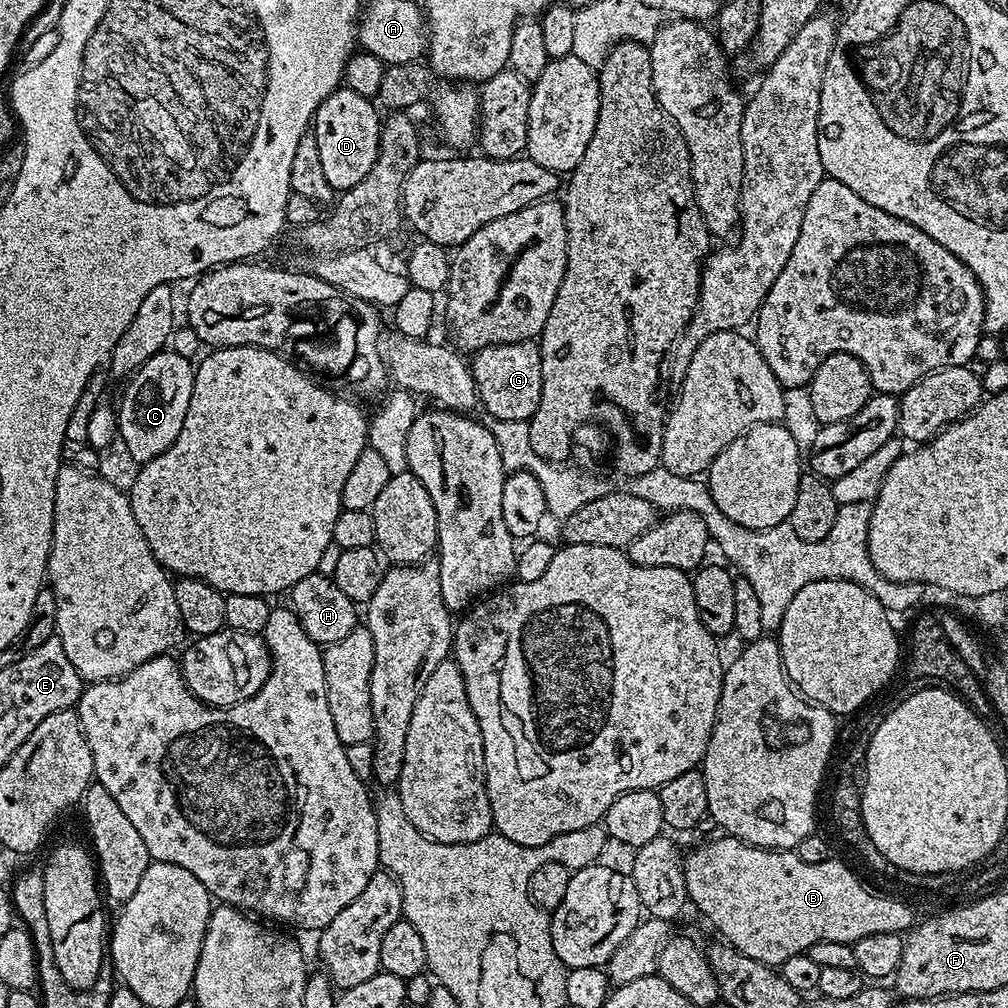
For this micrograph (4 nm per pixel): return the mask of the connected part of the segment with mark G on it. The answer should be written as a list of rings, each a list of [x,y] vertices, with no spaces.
[[[536,340],[482,348],[471,357],[470,367],[479,407],[484,407],[492,420],[529,420],[538,410],[538,398],[542,398],[542,358]]]

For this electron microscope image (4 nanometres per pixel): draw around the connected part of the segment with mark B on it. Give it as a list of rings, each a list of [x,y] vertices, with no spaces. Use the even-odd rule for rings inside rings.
[[[724,834],[721,837],[721,840],[712,840],[709,844],[694,849],[689,856],[687,853],[686,859],[683,861],[686,890],[691,907],[696,907],[724,935],[721,937],[733,948],[746,954],[746,958],[754,958],[763,964],[778,966],[782,962],[786,962],[786,958],[794,958],[794,954],[807,952],[810,946],[814,946],[818,942],[842,942],[853,945],[870,934],[894,934],[895,932],[904,934],[913,927],[912,912],[902,901],[895,900],[892,896],[883,896],[880,892],[871,892],[842,861],[836,860],[837,858],[829,858],[826,862],[818,862],[818,866],[810,866],[810,862],[802,862],[802,858],[798,858],[795,851],[792,850],[755,848],[752,844],[747,844],[745,840],[737,840],[735,836]]]

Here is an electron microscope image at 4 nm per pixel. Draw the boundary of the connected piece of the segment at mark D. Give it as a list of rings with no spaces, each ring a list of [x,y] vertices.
[[[347,86],[337,88],[318,106],[314,135],[318,142],[318,154],[322,157],[322,170],[334,190],[358,186],[358,182],[370,174],[370,166],[374,166],[380,149],[382,116],[376,110],[377,105],[369,97]]]

